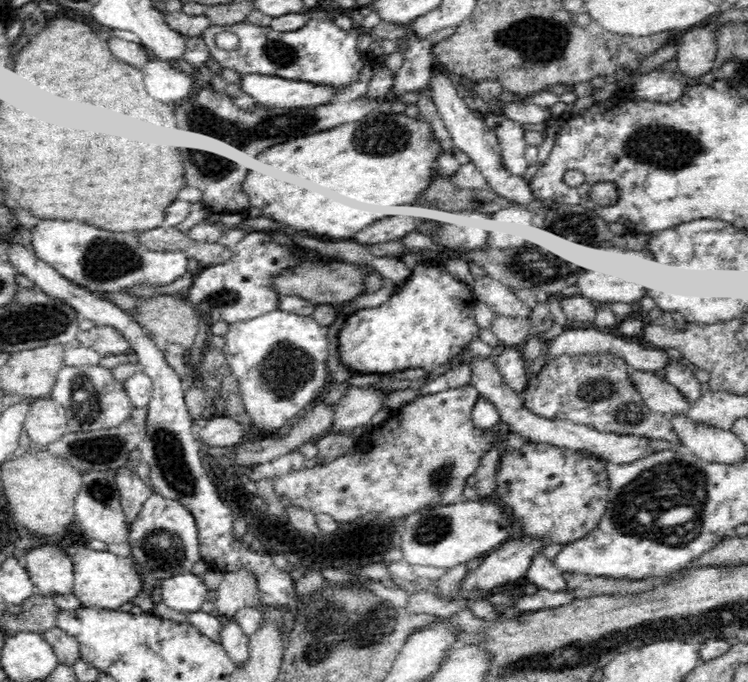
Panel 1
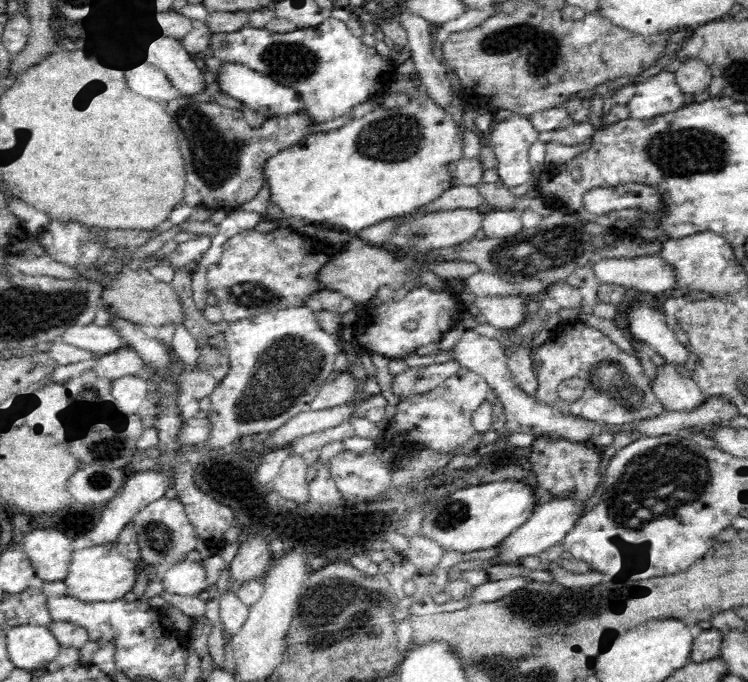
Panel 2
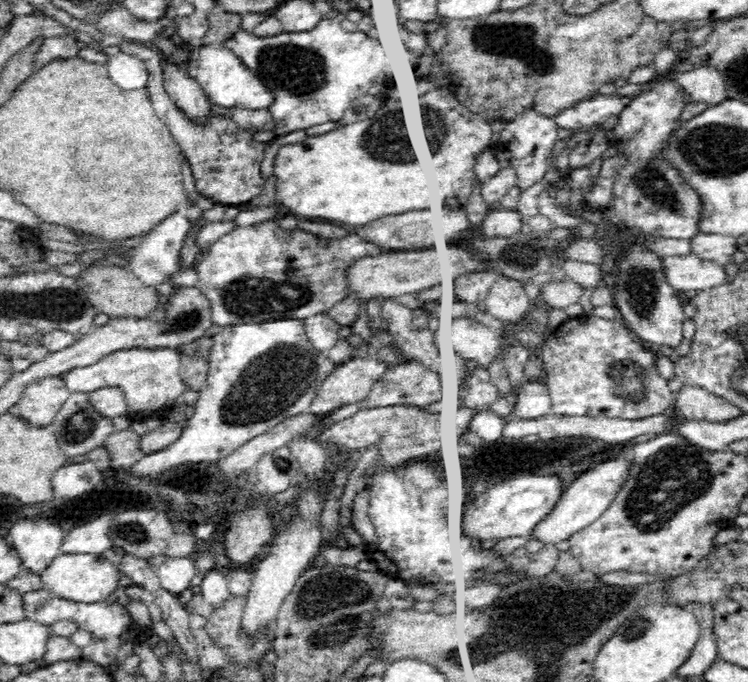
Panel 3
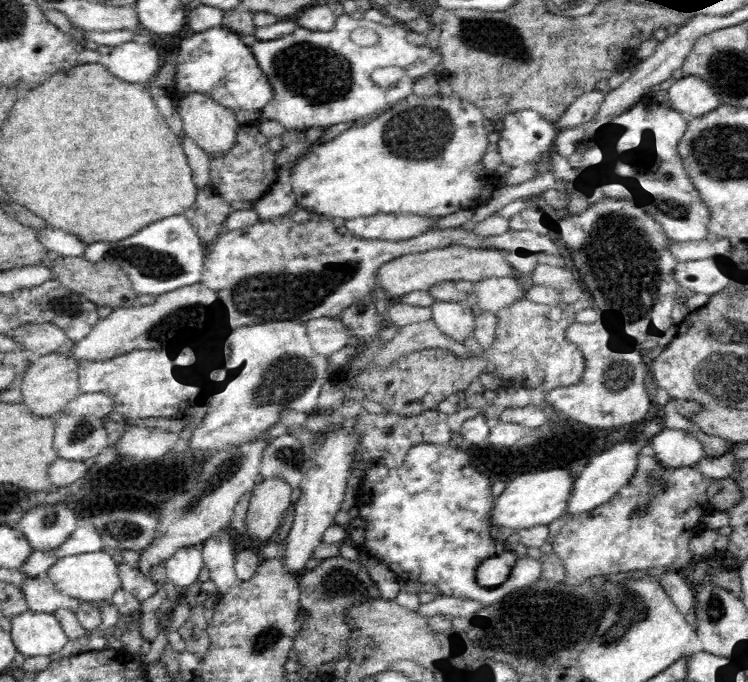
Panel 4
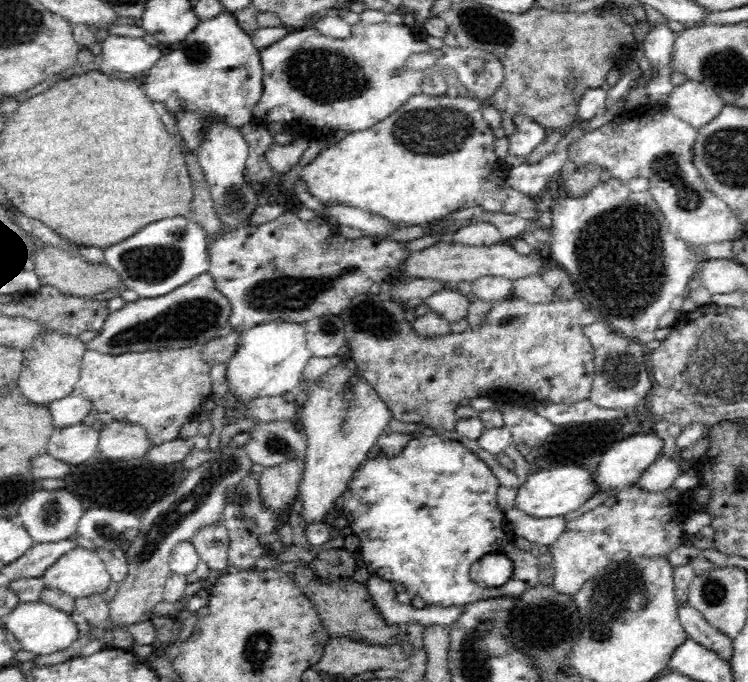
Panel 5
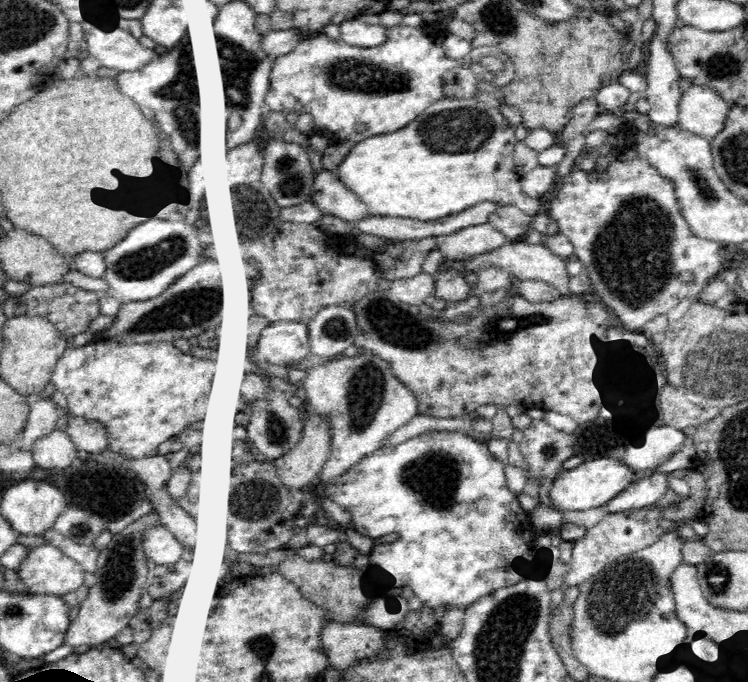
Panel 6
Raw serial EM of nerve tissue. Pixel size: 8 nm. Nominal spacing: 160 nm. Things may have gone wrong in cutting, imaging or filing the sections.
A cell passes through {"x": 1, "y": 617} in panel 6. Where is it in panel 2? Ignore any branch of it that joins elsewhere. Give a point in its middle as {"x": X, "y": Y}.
{"x": 30, "y": 648}

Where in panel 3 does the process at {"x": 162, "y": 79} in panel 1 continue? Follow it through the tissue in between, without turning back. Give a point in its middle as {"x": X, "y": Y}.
{"x": 128, "y": 72}

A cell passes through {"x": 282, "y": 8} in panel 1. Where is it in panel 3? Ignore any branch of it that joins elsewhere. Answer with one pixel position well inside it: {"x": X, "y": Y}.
{"x": 299, "y": 15}

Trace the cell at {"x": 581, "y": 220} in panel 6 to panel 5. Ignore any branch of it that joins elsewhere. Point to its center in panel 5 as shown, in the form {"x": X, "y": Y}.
{"x": 616, "y": 245}

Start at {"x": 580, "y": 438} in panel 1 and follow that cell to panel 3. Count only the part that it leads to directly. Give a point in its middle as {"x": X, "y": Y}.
{"x": 475, "y": 341}

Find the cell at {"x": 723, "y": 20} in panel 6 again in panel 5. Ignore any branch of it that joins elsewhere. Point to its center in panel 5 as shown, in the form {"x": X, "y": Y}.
{"x": 676, "y": 9}

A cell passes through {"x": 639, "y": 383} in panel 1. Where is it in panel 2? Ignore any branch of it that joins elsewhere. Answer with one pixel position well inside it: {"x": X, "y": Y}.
{"x": 676, "y": 393}

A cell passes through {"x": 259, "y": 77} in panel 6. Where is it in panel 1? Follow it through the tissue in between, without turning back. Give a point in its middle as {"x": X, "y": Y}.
{"x": 271, "y": 92}

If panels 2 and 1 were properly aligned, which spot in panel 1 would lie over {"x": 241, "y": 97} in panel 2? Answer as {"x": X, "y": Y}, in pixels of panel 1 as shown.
{"x": 242, "y": 93}

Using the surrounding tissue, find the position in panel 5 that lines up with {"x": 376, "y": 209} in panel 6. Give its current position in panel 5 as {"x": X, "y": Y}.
{"x": 367, "y": 209}

